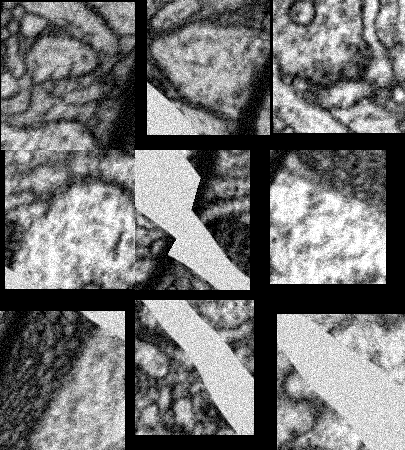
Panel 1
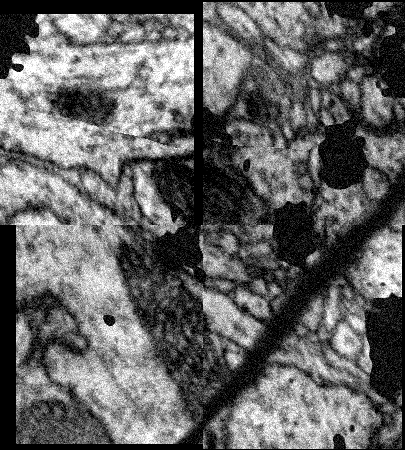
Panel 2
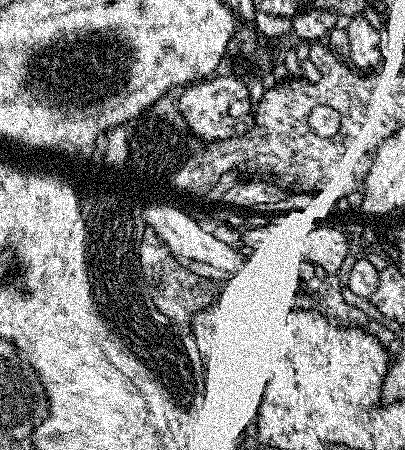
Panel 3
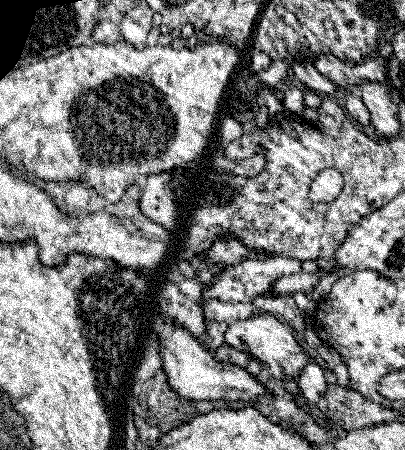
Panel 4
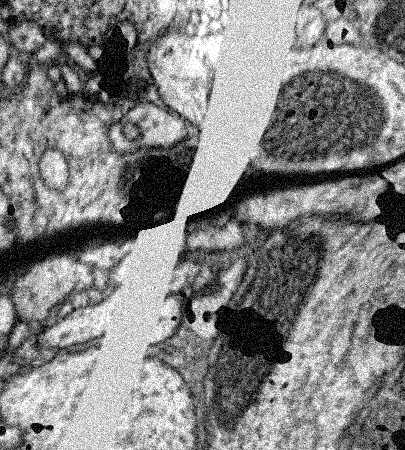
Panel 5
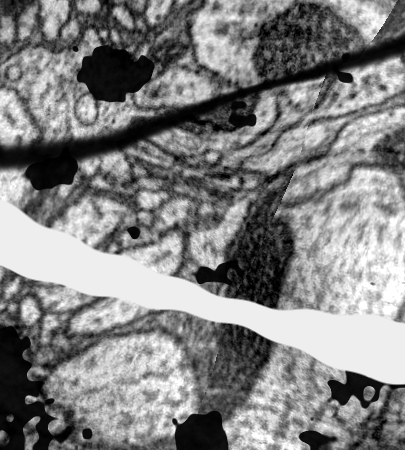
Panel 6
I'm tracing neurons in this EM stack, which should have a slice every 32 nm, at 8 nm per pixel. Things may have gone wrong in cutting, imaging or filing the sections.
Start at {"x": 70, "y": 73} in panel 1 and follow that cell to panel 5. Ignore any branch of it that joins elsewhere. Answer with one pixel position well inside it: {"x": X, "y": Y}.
{"x": 47, "y": 283}

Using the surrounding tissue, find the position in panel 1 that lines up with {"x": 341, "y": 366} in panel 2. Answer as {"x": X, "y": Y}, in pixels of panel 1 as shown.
{"x": 7, "y": 109}

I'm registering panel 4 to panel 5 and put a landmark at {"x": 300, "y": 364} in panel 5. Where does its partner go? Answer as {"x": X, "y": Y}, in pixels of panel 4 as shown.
{"x": 76, "y": 390}

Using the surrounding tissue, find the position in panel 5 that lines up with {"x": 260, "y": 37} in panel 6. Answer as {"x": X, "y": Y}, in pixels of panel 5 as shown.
{"x": 206, "y": 83}

